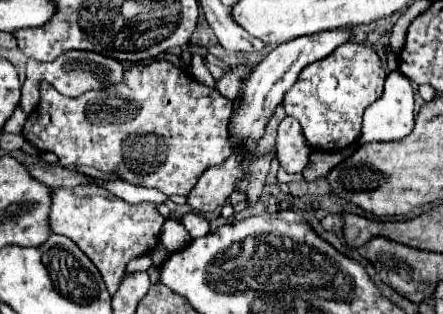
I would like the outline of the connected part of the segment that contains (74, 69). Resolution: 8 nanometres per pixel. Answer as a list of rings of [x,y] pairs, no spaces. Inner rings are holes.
[[[70,50],[66,54],[62,54],[60,58],[56,58],[54,62],[38,62],[38,60],[28,60],[26,64],[26,82],[22,84],[22,100],[20,100],[20,108],[24,114],[30,114],[36,104],[38,104],[38,84],[42,80],[46,80],[48,84],[52,84],[62,96],[82,96],[88,90],[104,90],[112,84],[118,84],[122,80],[122,64],[114,58],[106,58],[102,54],[94,54],[94,52],[82,52],[82,50]]]

